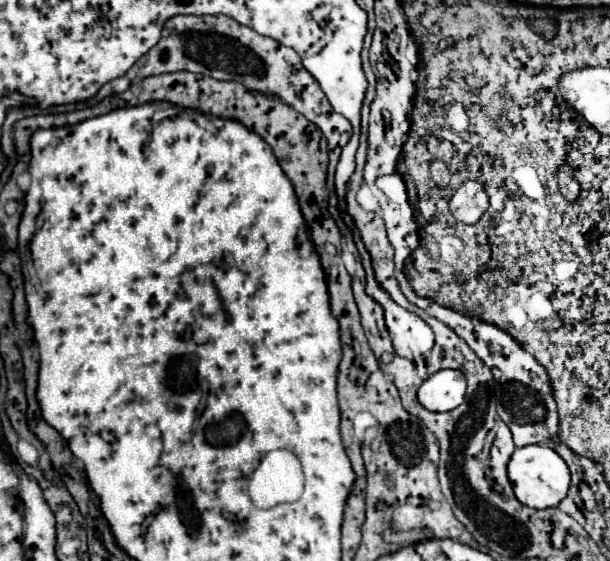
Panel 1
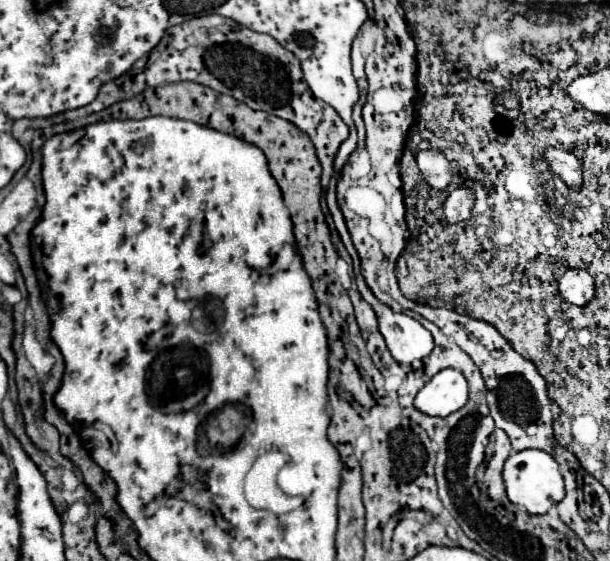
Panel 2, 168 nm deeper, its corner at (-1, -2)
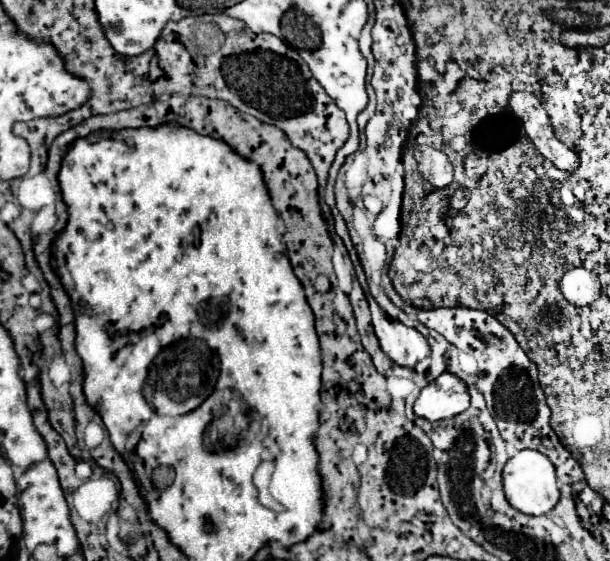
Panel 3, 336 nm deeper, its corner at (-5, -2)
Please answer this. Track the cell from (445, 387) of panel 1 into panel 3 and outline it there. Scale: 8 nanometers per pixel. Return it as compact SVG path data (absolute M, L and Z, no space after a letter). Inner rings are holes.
M442 373L420 391L414 413L428 421L440 421L466 411L468 405L470 393L466 383L452 373Z

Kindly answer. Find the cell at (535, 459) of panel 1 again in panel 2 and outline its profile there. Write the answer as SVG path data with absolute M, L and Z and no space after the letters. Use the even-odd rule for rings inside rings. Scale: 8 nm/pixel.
M524 449L518 453L516 451L510 453L510 457L504 463L502 479L504 479L508 499L514 505L524 507L532 515L542 515L564 499L564 479L560 475L558 463L554 461L552 455L540 449Z

